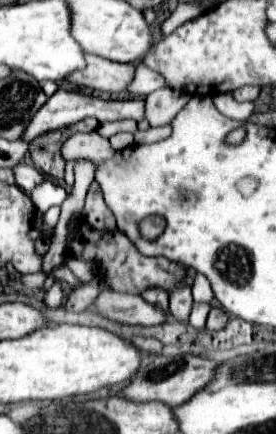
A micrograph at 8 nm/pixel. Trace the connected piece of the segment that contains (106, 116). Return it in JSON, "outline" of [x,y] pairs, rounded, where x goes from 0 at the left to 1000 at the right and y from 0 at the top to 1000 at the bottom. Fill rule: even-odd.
{"outline":[[[207,207],[149,249],[141,258],[112,272],[98,295],[83,300],[76,323],[105,327],[112,318],[134,318],[141,309],[163,309],[170,300],[207,300],[214,290],[257,290],[315,267],[351,272],[359,281],[402,281],[402,276],[446,276],[446,272],[482,272],[482,276],[525,276],[525,230],[366,230],[337,221],[308,221],[286,212],[243,212],[243,207]]]}

